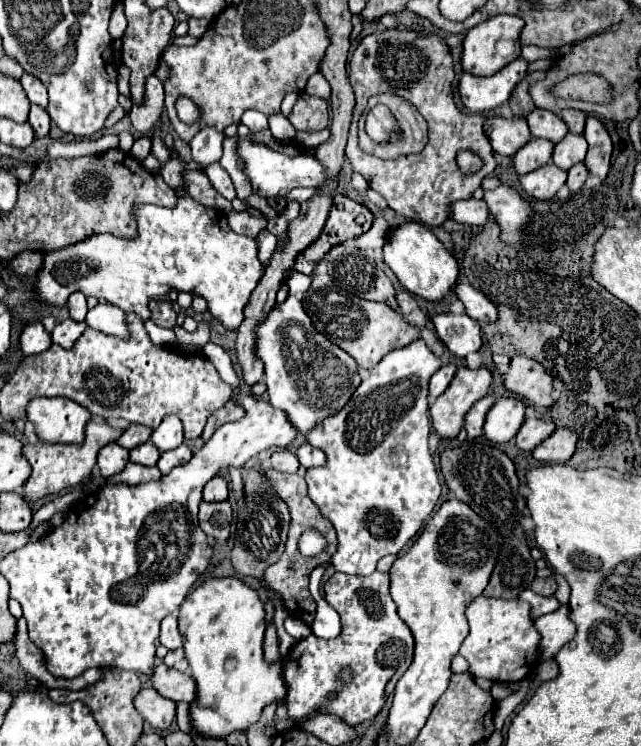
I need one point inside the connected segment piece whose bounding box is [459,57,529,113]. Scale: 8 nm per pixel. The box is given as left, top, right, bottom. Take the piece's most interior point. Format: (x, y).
(479, 94)

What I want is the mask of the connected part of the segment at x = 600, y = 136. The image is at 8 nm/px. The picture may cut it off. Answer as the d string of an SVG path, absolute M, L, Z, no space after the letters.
M587 117L587 125L585 125L585 131L583 131L583 137L589 143L587 157L585 157L583 163L589 167L589 173L597 175L599 179L605 179L607 171L609 171L611 151L613 151L609 133L605 131L605 127L603 127L603 123L599 119Z

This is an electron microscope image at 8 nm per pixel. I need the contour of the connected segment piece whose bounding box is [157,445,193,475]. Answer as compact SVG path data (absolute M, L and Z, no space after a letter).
M179 445L177 449L171 449L171 451L161 453L161 457L157 461L157 469L161 471L161 475L167 475L173 467L187 463L191 459L191 455L193 453L191 453L191 449L187 445Z

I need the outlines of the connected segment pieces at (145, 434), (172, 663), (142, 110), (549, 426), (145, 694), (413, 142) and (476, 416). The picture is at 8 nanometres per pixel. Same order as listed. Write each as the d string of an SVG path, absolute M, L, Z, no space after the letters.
M127 425L125 427L125 431L121 433L121 437L115 441L115 443L119 443L121 447L125 447L125 449L133 449L133 447L137 447L139 443L145 443L145 441L149 441L149 437L151 437L151 427L145 427L145 425Z
M183 648L168 651L163 662L167 667L175 668L181 672L185 672L189 668Z
M151 75L145 81L145 93L143 93L143 101L139 105L131 107L131 123L133 127L145 135L159 119L163 113L163 83Z
M525 418L519 433L517 433L517 447L521 451L533 451L543 439L547 439L555 431L553 421L543 421L538 418Z
M145 687L135 697L135 709L155 729L167 729L175 717L175 703L161 697L153 687Z
M379 95L379 97L371 97L369 99L369 109L373 109L375 105L387 105L391 109L391 113L395 115L395 119L399 121L399 127L403 131L403 139L391 139L389 145L377 145L369 139L369 135L365 133L363 121L365 121L365 113L359 121L359 147L365 153L371 153L375 157L383 157L383 159L393 159L393 157L401 157L401 155L411 155L411 153L419 153L425 145L427 145L427 123L423 119L423 115L407 101L399 99L397 95Z
M487 395L487 397L483 397L481 401L477 401L477 403L469 409L469 413L465 415L465 429L467 429L467 435L469 435L471 439L475 439L475 437L479 437L479 435L483 433L485 415L487 415L487 411L493 407L493 403L495 403L493 395Z

